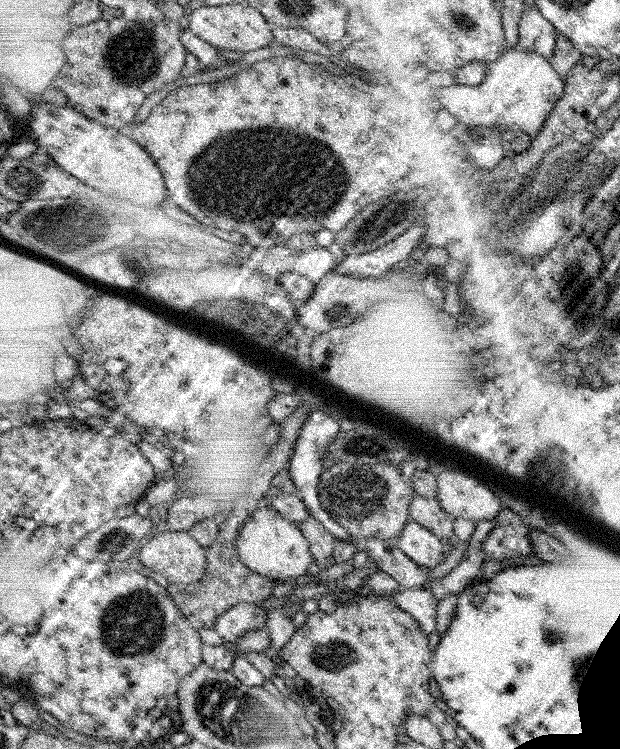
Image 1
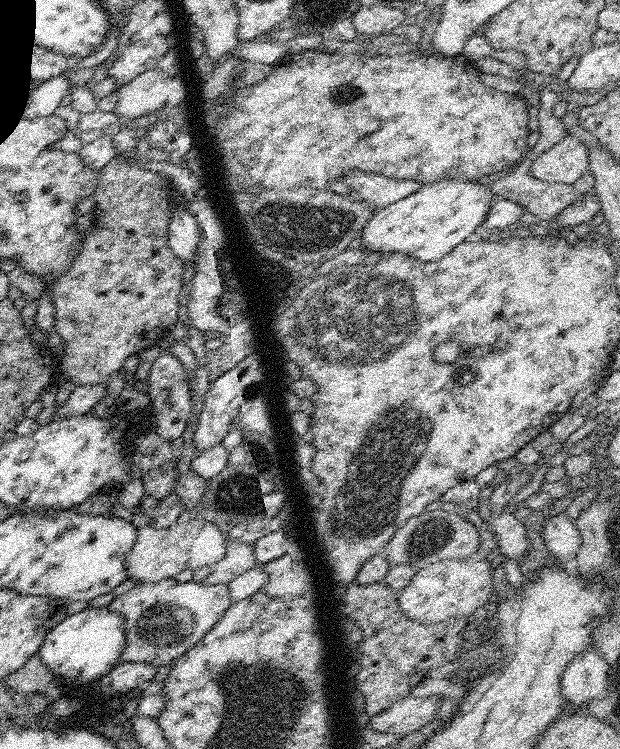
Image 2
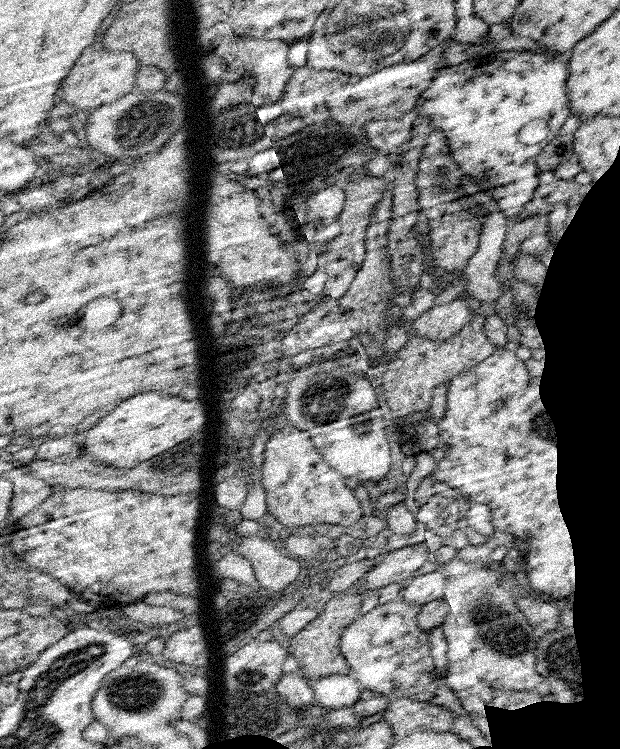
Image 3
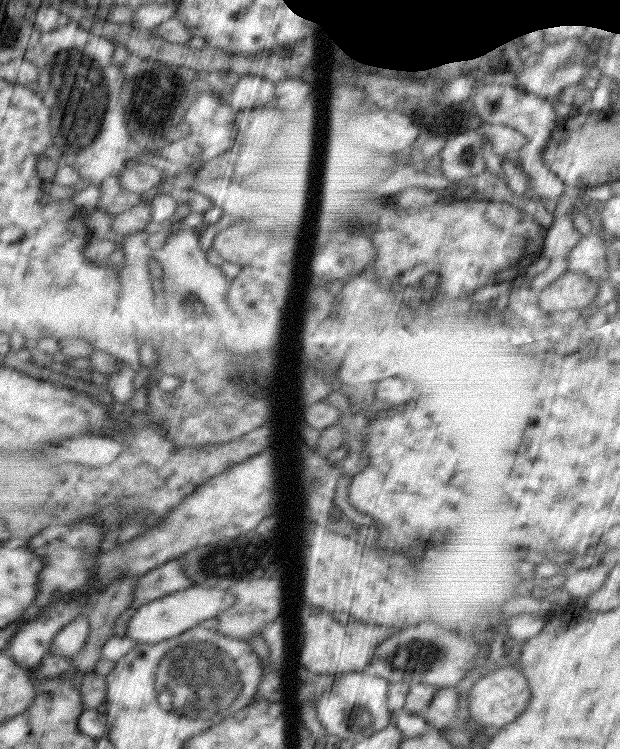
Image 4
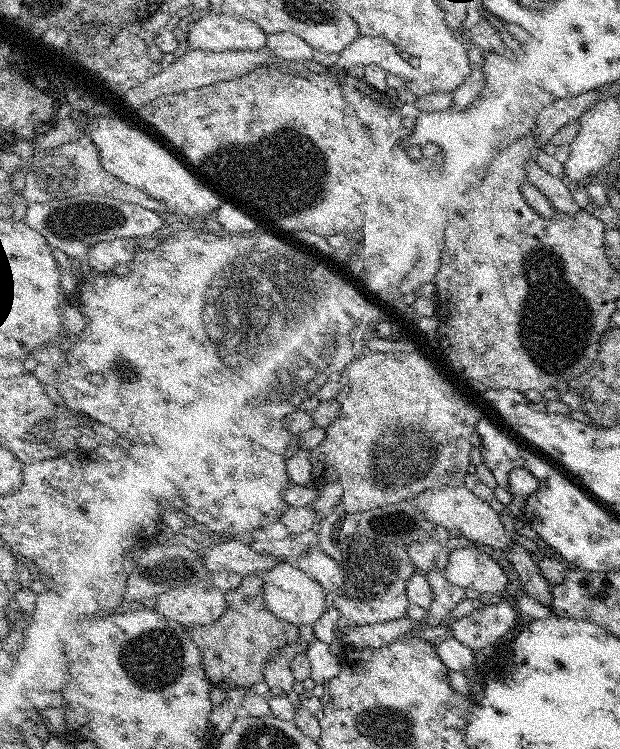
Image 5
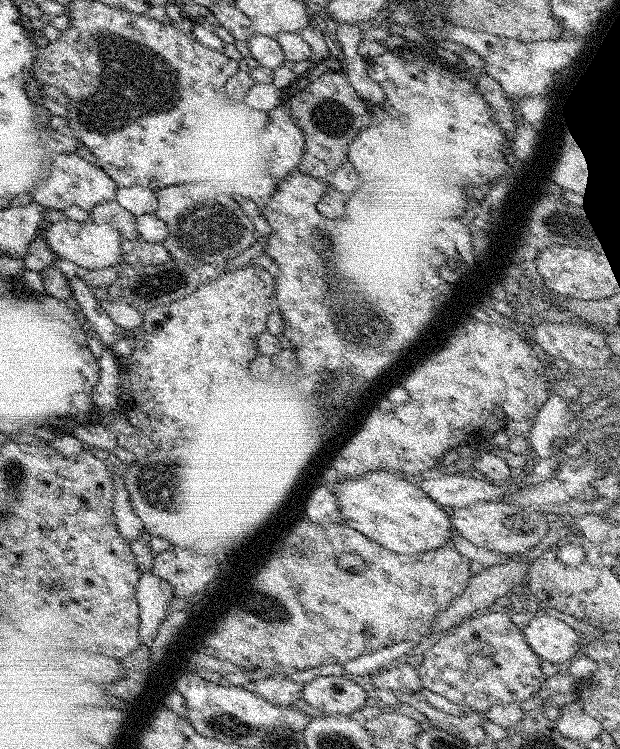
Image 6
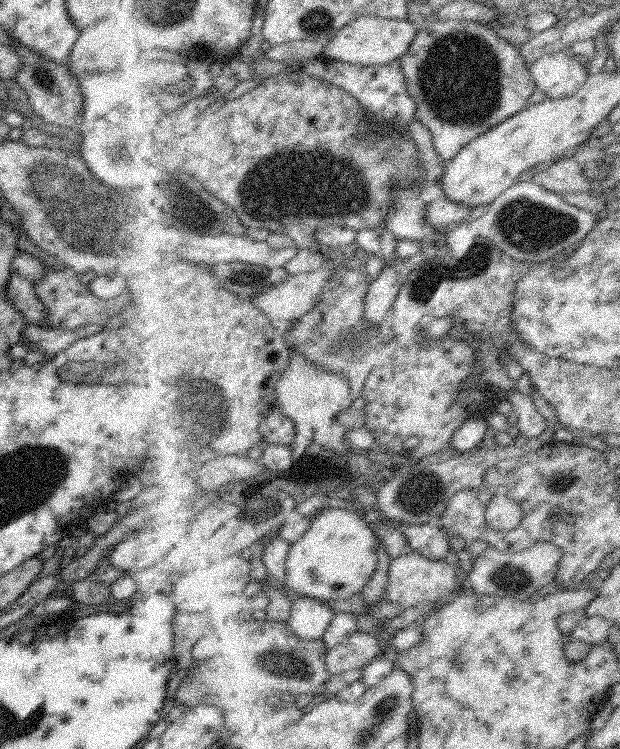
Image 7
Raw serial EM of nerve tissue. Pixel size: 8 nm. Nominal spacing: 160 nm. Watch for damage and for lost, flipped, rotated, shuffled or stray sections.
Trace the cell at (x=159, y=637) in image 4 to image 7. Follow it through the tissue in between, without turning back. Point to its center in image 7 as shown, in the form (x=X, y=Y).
(x=138, y=552)

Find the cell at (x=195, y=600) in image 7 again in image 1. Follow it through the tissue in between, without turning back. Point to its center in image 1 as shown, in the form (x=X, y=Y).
(x=424, y=548)

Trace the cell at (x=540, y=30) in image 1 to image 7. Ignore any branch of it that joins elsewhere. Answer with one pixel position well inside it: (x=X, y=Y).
(x=87, y=0)

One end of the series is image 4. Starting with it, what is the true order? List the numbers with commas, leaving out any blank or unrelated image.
4, 3, 2, 6, 5, 1, 7

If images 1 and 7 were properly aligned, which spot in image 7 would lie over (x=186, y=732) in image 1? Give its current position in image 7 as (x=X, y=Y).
(x=413, y=746)

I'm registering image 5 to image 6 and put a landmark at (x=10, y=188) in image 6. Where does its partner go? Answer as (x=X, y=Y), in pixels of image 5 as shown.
(x=536, y=628)

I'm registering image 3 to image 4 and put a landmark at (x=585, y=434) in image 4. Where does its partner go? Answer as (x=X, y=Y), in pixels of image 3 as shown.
(x=20, y=344)

